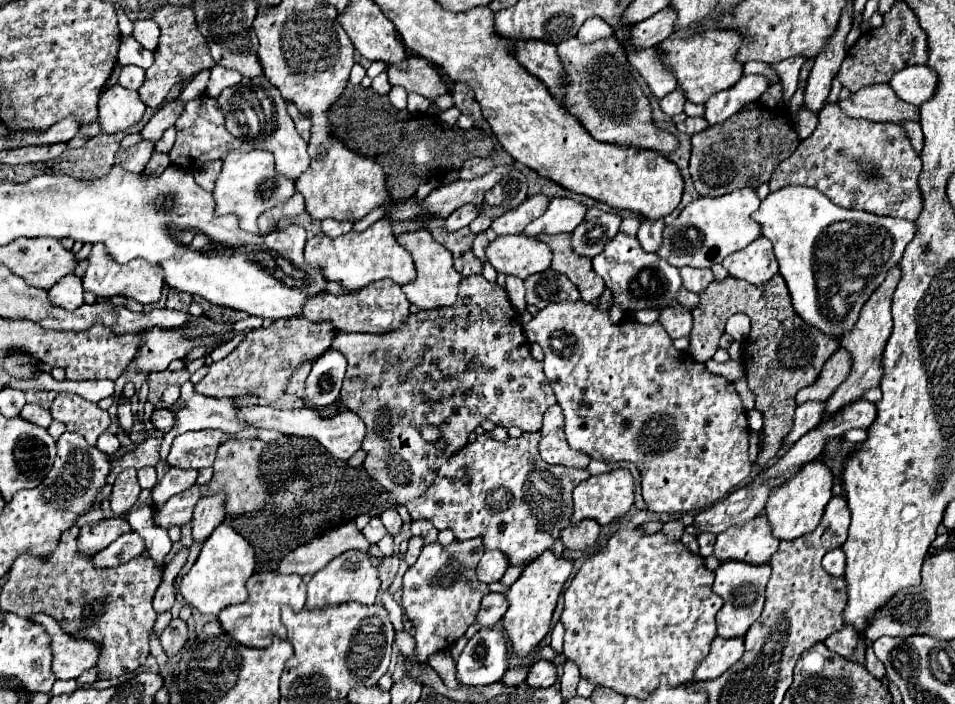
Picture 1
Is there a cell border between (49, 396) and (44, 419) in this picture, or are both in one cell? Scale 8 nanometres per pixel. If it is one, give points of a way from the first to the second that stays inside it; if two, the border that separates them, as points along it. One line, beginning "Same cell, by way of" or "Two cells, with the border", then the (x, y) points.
Two cells, with the border (27, 403), (39, 405), (44, 409), (50, 410)

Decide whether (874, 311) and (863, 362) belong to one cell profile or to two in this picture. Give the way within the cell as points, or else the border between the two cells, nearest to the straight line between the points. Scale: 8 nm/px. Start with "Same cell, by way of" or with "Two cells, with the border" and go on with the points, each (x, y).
Same cell, by way of (875, 336)

